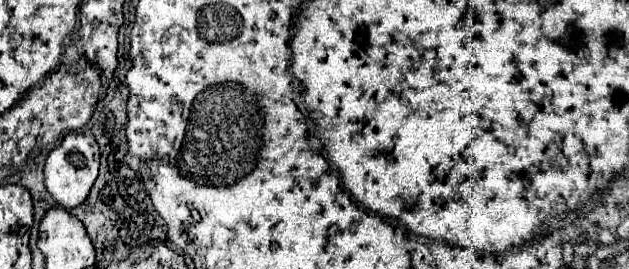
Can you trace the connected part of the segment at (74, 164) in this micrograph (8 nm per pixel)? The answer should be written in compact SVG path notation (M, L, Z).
M68 134L64 136L62 144L56 146L44 166L44 184L46 190L52 194L54 200L66 210L82 204L98 176L98 166L100 166L100 148L98 142L92 134Z

